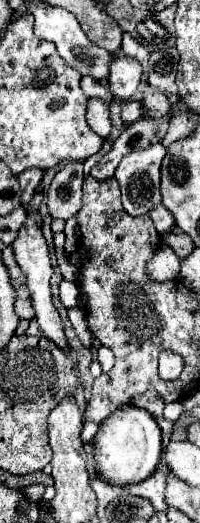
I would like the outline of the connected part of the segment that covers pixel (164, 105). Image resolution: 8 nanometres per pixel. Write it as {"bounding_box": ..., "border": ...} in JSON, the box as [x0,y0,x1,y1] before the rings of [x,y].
{"bounding_box":[141,83,171,117],"border":[[[145,83],[145,91],[143,91],[143,99],[141,99],[143,107],[149,111],[151,117],[161,117],[167,115],[171,109],[171,103],[167,99],[167,95],[159,93],[159,89],[155,89],[153,85]]]}

